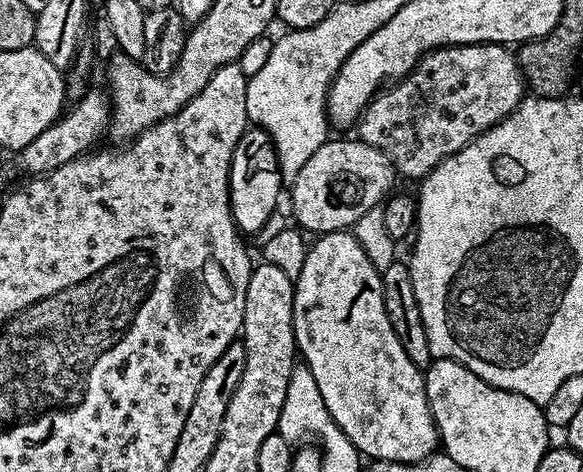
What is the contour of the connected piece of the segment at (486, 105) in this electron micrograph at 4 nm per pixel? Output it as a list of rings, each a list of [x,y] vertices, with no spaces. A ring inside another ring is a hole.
[[[452,44],[450,48],[428,52],[402,80],[372,96],[366,108],[359,113],[357,136],[385,153],[402,179],[404,176],[407,180],[419,182],[442,160],[457,154],[470,140],[475,140],[494,124],[500,124],[523,99],[523,71],[519,68],[518,55],[508,45]]]

